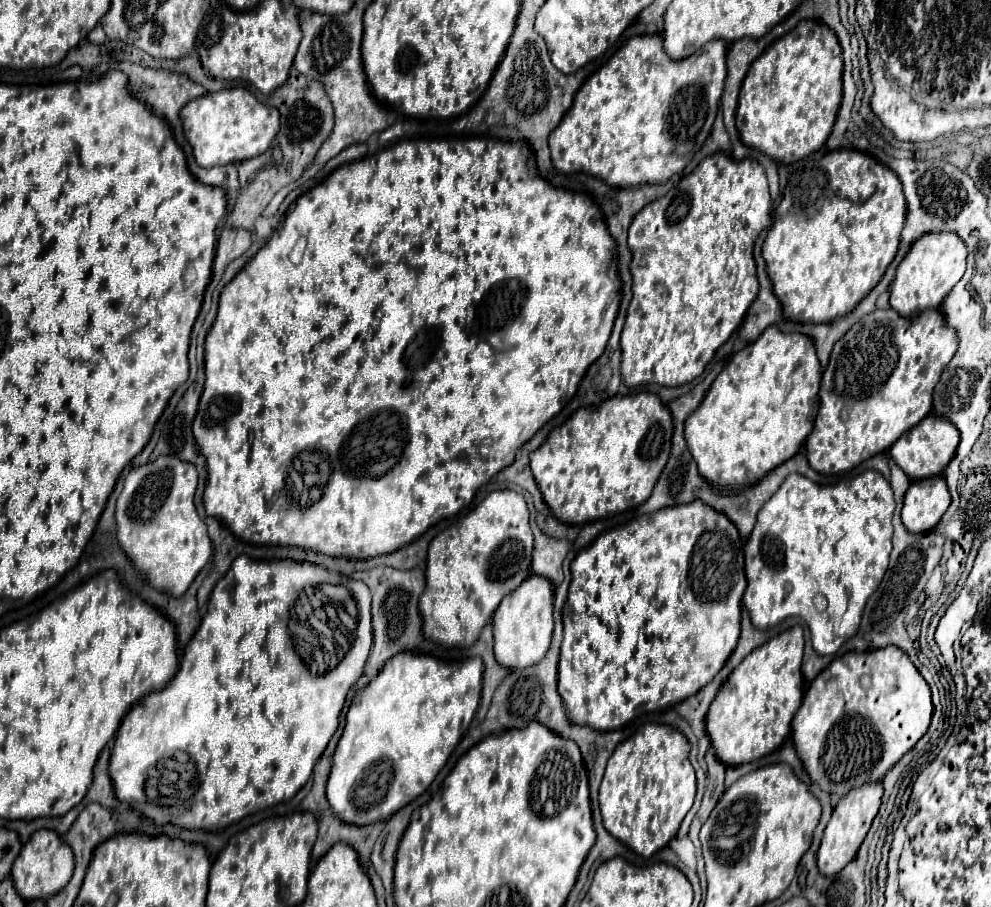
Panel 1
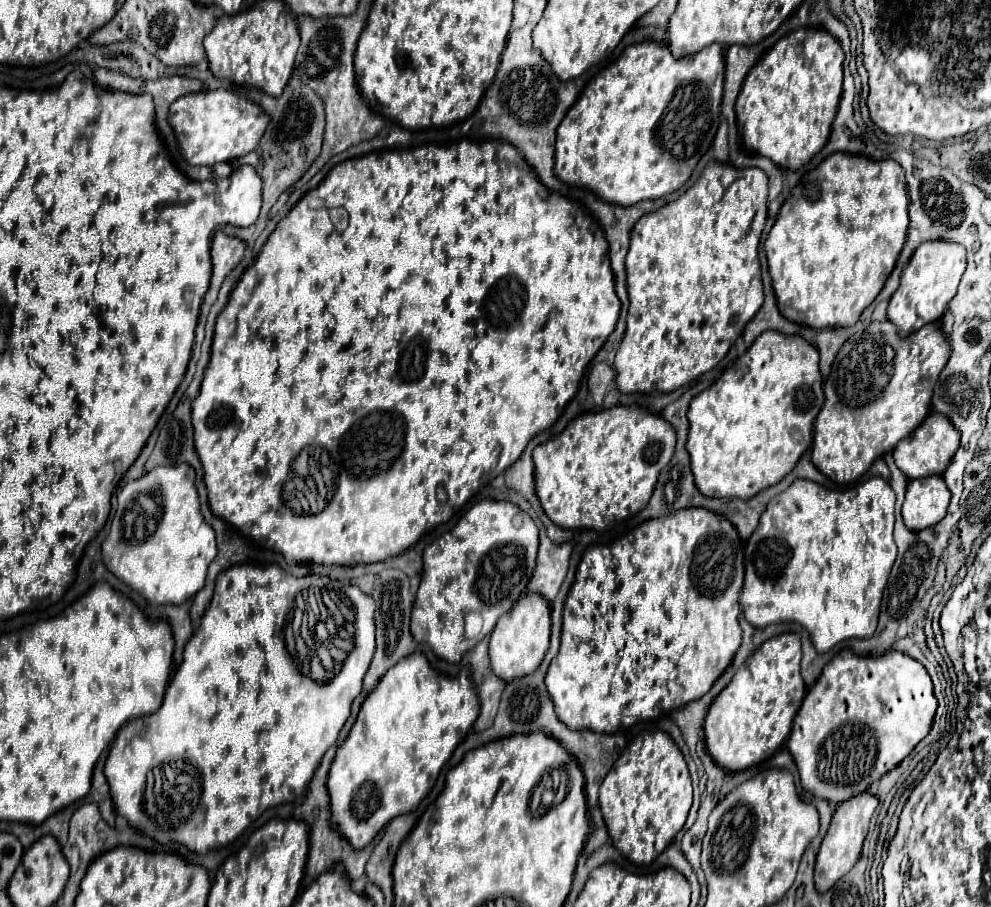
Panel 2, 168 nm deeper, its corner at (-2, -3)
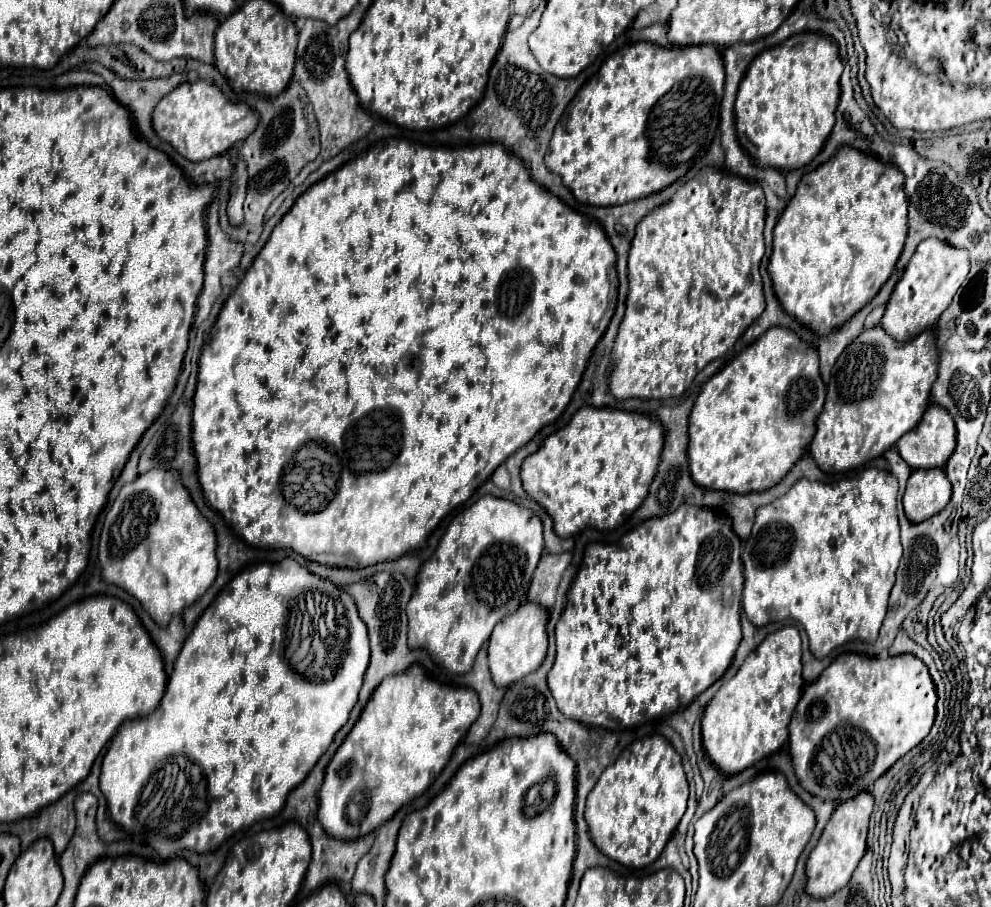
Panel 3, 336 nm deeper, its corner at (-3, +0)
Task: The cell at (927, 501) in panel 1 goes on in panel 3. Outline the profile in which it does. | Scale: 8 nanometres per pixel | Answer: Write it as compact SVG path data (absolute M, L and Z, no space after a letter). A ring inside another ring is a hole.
M943 469L913 471L903 495L903 509L909 521L919 523L939 513L951 499L951 483Z

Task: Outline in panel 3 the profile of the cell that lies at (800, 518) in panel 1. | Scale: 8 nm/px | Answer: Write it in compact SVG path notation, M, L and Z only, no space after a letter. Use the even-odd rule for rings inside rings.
M871 467L853 479L837 483L801 479L789 493L771 505L759 507L753 533L741 553L745 575L743 611L747 619L757 627L789 617L799 621L809 635L809 647L817 659L827 657L835 647L853 639L873 643L885 619L889 593L895 585L895 571L901 559L895 497L895 475Z

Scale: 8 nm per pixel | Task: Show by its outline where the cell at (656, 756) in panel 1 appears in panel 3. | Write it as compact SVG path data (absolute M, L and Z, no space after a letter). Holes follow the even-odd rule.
M663 735L633 741L615 765L603 771L603 777L599 777L587 797L585 821L595 847L625 867L651 865L675 833L687 809L687 795L689 787L681 757L671 743Z

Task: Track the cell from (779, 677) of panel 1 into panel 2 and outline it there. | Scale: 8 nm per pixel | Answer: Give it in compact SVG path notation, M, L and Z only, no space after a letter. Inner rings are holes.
M780 634L762 644L734 674L708 710L704 722L706 750L728 772L740 772L770 758L788 738L792 720L806 694L800 676L800 636Z

